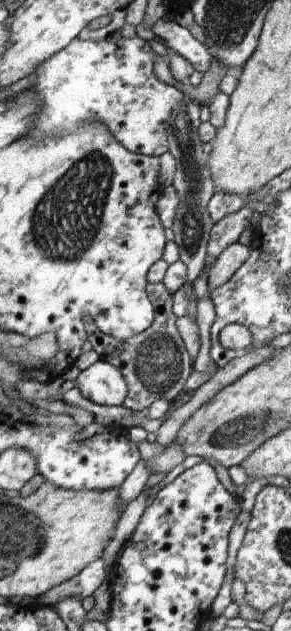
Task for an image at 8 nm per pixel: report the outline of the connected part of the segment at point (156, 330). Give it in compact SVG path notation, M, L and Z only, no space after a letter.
M148 283L147 291L152 301L153 321L150 326L128 339L118 340L104 334L90 316L84 316L84 326L88 342L100 354L102 361L113 364L124 376L128 386L126 400L121 404L130 410L147 410L150 419L164 418L170 410L171 403L183 392L184 383L194 371L193 361L186 350L181 333L176 328L178 317L173 311L173 294L164 283Z

